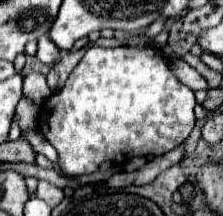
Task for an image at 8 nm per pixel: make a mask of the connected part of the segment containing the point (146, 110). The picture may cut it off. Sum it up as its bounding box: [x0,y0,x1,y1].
[39,47,195,177]

